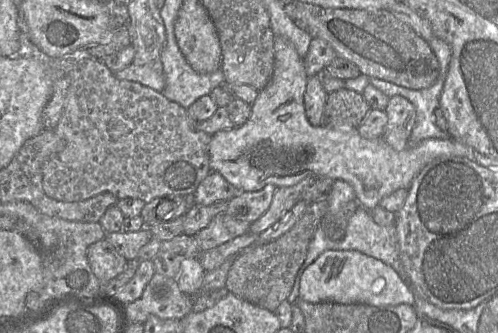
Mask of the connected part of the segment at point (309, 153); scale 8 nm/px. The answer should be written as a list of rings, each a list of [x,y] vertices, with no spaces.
[[[274,38],[274,71],[265,88],[259,91],[251,105],[249,119],[240,127],[218,131],[212,135],[209,144],[211,171],[220,173],[240,192],[260,191],[267,184],[277,188],[291,187],[306,177],[328,177],[332,180],[348,182],[355,191],[359,206],[370,211],[378,206],[381,199],[400,189],[408,189],[413,179],[434,159],[441,156],[474,158],[474,150],[452,138],[426,139],[417,145],[409,145],[401,151],[394,150],[382,137],[365,139],[357,128],[330,128],[324,125],[313,126],[309,123],[304,107],[304,93],[308,75],[303,58],[299,56],[293,44],[286,38]]]

